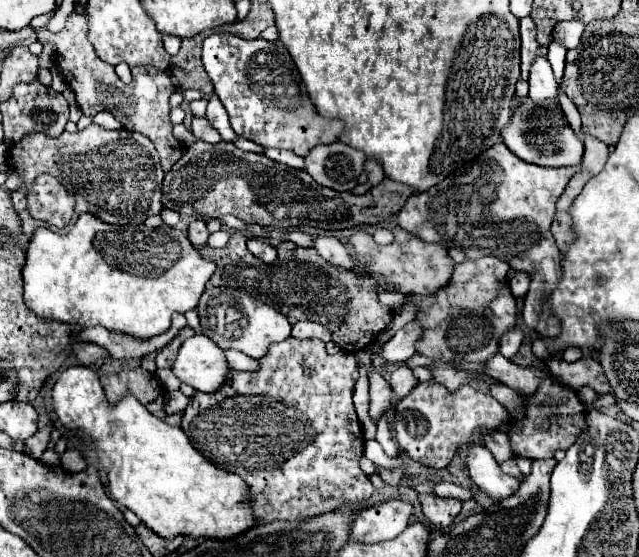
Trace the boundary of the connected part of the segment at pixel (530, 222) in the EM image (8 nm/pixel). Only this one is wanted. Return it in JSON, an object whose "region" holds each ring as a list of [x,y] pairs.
{"region":[[[586,135],[584,147],[586,151],[580,171],[580,165],[562,169],[530,165],[522,159],[516,159],[504,143],[496,143],[474,161],[470,161],[466,167],[454,171],[454,175],[450,175],[436,187],[430,187],[426,193],[412,195],[398,211],[396,223],[404,231],[418,235],[418,239],[424,239],[428,243],[442,243],[446,247],[456,247],[464,251],[466,259],[494,255],[506,261],[514,271],[528,273],[532,277],[532,283],[524,299],[524,323],[540,337],[558,335],[560,323],[554,315],[550,315],[546,299],[560,281],[560,251],[550,233],[550,223],[556,207],[560,211],[568,211],[586,181],[596,175],[608,159],[608,145],[598,141],[596,137]]]}

